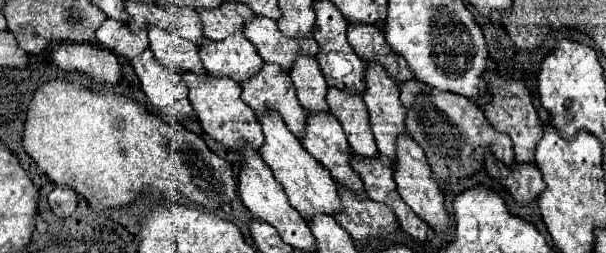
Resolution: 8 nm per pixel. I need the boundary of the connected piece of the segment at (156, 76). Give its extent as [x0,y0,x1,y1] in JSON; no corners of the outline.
[132,49,194,119]

